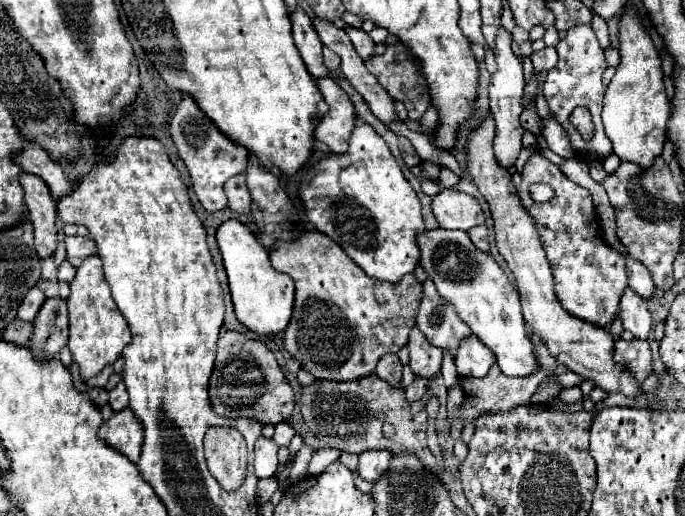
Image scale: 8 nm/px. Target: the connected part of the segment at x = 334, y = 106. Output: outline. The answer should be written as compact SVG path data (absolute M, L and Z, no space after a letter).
M318 78L316 80L326 104L328 112L318 120L314 128L314 138L324 142L332 152L346 152L348 138L354 128L354 106L348 94L336 84L334 78Z

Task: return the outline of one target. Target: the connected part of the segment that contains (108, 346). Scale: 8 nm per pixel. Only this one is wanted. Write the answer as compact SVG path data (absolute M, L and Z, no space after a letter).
M88 256L84 264L76 270L74 280L70 282L68 314L70 314L68 348L72 352L74 362L80 366L80 376L88 380L96 376L106 364L114 364L114 360L122 354L124 346L130 342L130 328L124 316L118 312L116 302L112 300L98 256Z

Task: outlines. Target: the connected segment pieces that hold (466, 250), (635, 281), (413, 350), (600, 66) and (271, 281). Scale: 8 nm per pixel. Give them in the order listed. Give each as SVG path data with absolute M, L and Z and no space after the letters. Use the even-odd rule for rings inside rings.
M424 230L418 234L418 246L420 264L428 272L428 278L436 284L438 294L450 302L472 332L488 344L488 348L492 348L500 370L508 376L532 374L536 370L536 358L532 352L534 346L524 330L518 292L512 288L498 262L488 252L478 250L464 230Z
M624 254L626 258L626 274L628 274L628 286L640 294L642 298L650 298L656 290L656 286L652 284L652 276L650 272L644 268L644 264L640 264L640 260L634 260L630 254Z
M412 328L408 350L410 350L410 368L414 370L414 374L434 378L434 374L440 370L442 364L442 348L432 346L420 332L420 328Z
M576 24L576 26L572 26L568 30L566 38L558 42L556 52L558 52L560 60L558 60L556 68L552 68L552 72L548 72L548 78L544 82L544 98L546 98L548 106L550 106L550 110L554 112L556 120L568 132L574 150L578 154L582 154L582 152L594 152L596 158L602 160L608 154L612 154L612 144L610 144L610 140L608 140L608 136L604 132L602 118L600 118L602 100L604 100L604 92L606 92L606 86L602 84L602 74L606 70L606 62L604 62L602 48L598 44L598 38L596 38L592 26L590 24ZM576 106L584 106L592 114L592 122L594 122L594 136L592 136L592 140L584 140L580 136L580 132L568 120L570 112Z
M226 220L216 230L218 250L228 274L228 286L234 302L236 318L262 336L282 332L288 326L294 300L294 282L290 276L272 268L268 250L256 240L250 228L238 220Z

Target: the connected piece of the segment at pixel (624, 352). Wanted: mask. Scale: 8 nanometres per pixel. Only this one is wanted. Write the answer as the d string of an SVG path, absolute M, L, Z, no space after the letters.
M616 340L616 362L632 368L636 378L644 382L652 372L652 352L646 340Z

